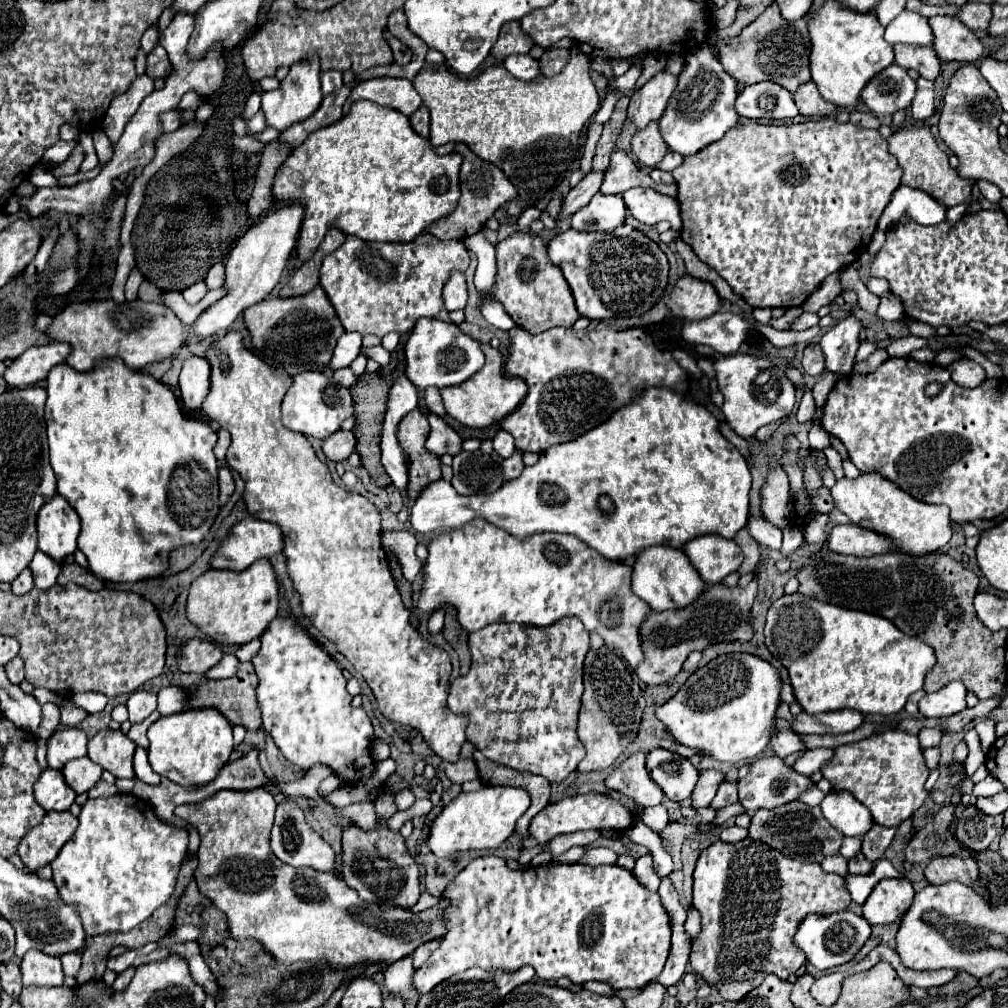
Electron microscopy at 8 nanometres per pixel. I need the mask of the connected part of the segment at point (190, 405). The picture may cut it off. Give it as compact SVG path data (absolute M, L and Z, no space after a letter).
M194 355L188 357L184 361L178 387L180 387L180 399L184 405L184 413L198 415L210 391L210 363Z

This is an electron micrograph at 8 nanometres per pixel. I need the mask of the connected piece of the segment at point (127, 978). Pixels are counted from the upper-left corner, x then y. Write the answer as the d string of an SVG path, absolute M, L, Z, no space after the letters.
M128 967L126 971L122 971L118 977L116 977L116 981L114 981L114 985L112 985L112 989L114 991L122 991L124 987L128 987L128 983L132 981L132 977L134 977L134 967Z

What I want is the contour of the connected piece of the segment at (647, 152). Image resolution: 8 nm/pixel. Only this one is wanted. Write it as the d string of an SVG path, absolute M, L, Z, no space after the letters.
M650 123L646 129L636 131L634 139L632 139L632 151L638 159L638 163L648 165L648 167L656 167L662 157L668 151L668 145L664 143L658 123Z

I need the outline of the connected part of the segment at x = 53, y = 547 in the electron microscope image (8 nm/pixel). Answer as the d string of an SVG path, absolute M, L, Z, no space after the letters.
M54 493L38 513L38 549L58 563L76 551L80 519L68 501Z

